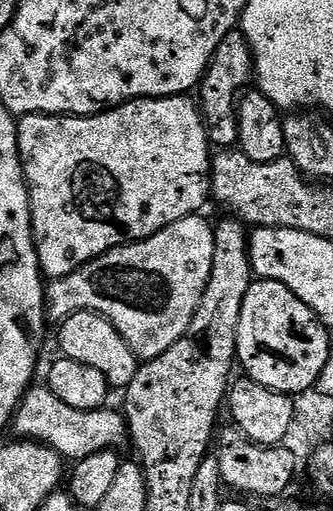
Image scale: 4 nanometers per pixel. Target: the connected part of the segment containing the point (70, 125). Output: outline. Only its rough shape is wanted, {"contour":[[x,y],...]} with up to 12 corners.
{"contour":[[190,96],[18,118],[44,278],[196,216]]}

